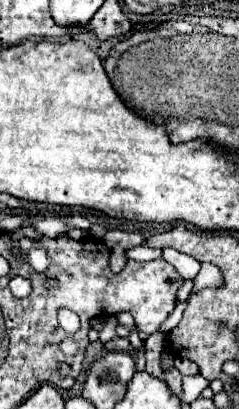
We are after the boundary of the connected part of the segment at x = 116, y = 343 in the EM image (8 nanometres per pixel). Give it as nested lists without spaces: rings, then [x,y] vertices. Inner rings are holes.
[[[115,336],[115,338],[109,340],[109,342],[105,342],[105,350],[107,350],[107,352],[127,352],[127,354],[133,352],[129,340],[127,340],[127,338],[119,338],[119,336]]]

